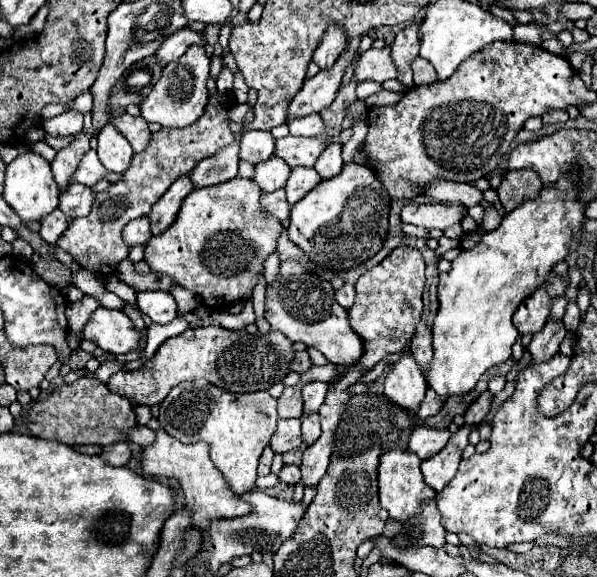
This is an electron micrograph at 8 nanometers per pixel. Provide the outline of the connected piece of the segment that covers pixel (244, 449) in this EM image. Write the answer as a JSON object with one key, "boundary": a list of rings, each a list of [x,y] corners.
{"boundary":[[[193,380],[177,384],[169,396],[161,402],[159,422],[167,434],[177,438],[179,442],[207,442],[211,446],[211,460],[221,470],[233,492],[245,494],[255,486],[257,464],[261,452],[269,446],[269,440],[277,428],[277,400],[271,398],[269,392],[251,392],[251,394],[233,394],[219,386],[209,384],[207,380]]]}

